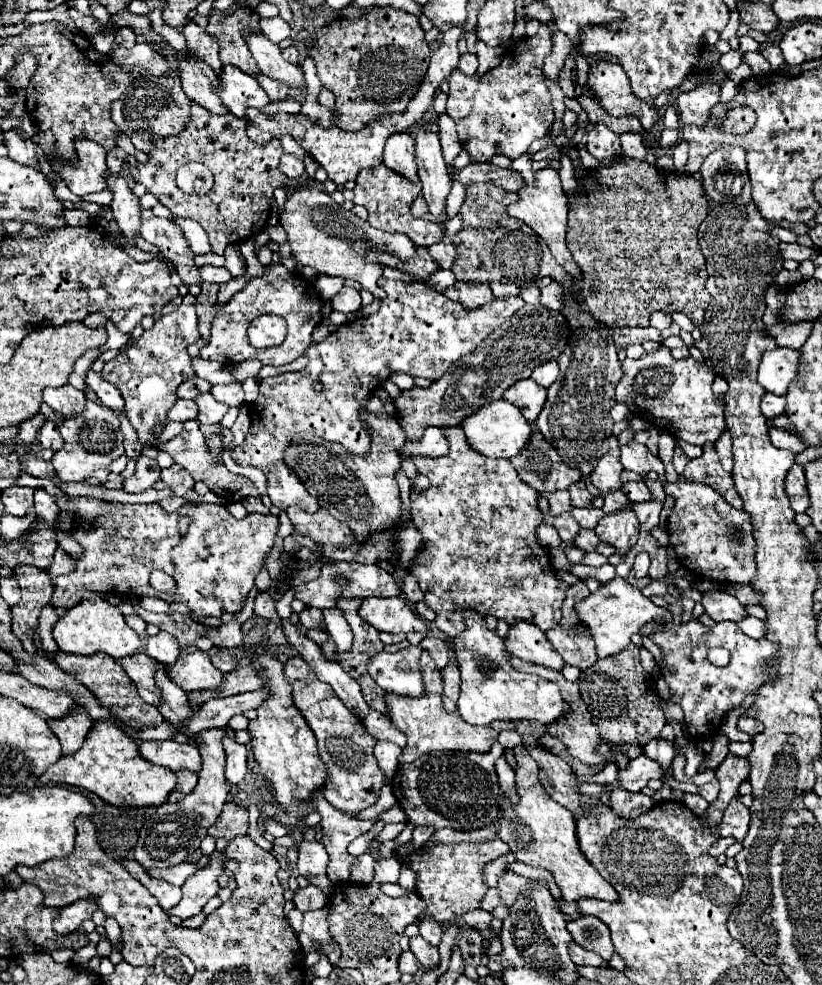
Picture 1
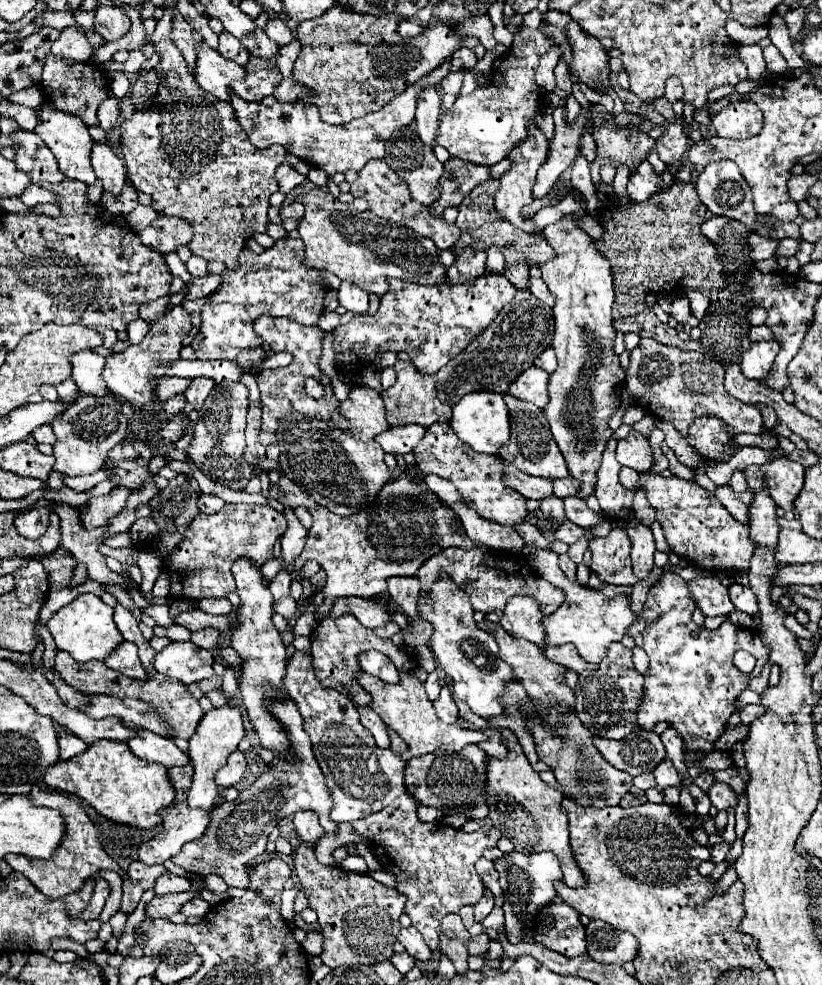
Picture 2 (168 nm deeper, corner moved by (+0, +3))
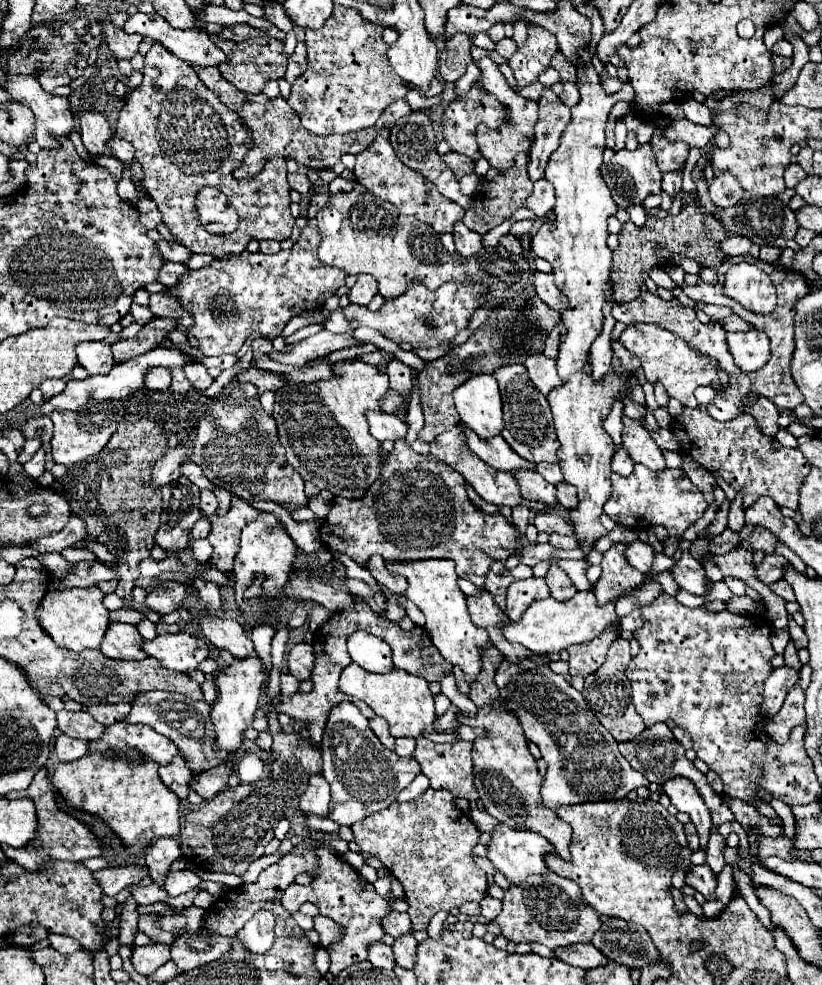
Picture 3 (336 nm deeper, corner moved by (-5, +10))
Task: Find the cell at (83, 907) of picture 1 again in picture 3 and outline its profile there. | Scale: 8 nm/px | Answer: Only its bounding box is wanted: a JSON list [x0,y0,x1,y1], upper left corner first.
[93,865,149,897]

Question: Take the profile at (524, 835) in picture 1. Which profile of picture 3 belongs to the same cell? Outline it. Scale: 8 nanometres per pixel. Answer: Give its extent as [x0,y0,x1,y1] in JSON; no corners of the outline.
[459,707,571,861]

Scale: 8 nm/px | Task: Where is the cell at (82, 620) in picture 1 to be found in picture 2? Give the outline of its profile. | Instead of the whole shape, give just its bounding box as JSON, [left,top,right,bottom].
[48,594,124,662]

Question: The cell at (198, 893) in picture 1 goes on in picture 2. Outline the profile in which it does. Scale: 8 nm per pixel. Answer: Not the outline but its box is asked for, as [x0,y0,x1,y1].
[146,886,196,918]

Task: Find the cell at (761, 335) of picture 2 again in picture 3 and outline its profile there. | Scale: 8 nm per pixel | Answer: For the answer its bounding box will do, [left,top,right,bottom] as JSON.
[723,315,755,331]

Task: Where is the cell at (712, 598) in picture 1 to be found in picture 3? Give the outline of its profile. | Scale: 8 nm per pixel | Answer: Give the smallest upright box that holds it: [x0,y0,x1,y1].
[671,551,711,597]

